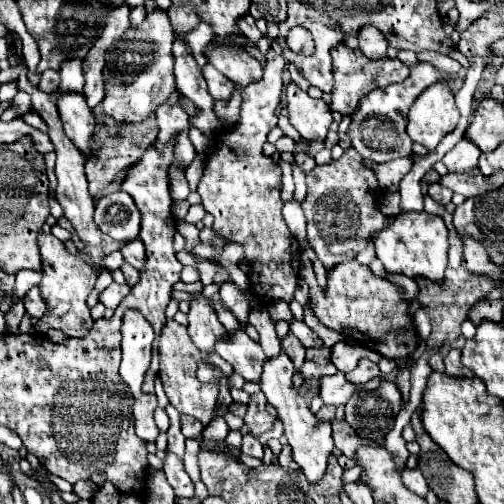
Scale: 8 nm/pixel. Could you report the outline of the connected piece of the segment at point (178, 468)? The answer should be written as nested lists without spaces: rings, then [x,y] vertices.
[[[170,452],[164,460],[164,474],[166,474],[168,484],[174,488],[174,494],[178,498],[192,498],[194,496],[194,484],[190,480],[190,476],[186,474],[182,460]]]

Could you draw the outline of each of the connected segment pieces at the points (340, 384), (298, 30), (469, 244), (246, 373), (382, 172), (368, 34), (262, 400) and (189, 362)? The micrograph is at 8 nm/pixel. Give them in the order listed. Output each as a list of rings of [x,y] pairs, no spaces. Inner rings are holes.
[[[342,372],[334,374],[334,376],[324,376],[320,380],[320,398],[324,404],[346,404],[348,398],[356,392],[356,386],[352,386]]]
[[[301,26],[292,28],[286,36],[287,45],[295,52],[310,56],[314,53],[313,41],[310,32]]]
[[[463,238],[462,261],[467,270],[470,270],[472,274],[488,276],[490,280],[502,276],[502,270],[498,270],[489,260],[484,244],[473,238]]]
[[[244,330],[228,334],[228,340],[220,340],[216,344],[216,352],[232,364],[232,368],[246,380],[246,382],[260,382],[260,372],[266,360],[260,344],[254,342]]]
[[[366,158],[364,164],[368,164],[372,172],[376,172],[376,178],[380,180],[380,184],[384,184],[384,190],[398,192],[400,180],[406,176],[406,170],[410,170],[414,162],[410,158],[396,158],[386,164],[376,164],[372,158]]]
[[[364,28],[360,34],[358,34],[358,42],[360,42],[360,52],[372,60],[378,60],[386,54],[386,38],[382,36],[382,32],[378,32],[376,28]]]
[[[262,394],[250,396],[248,412],[246,412],[244,420],[246,420],[246,424],[250,426],[252,436],[256,436],[256,438],[262,436],[264,432],[268,432],[268,430],[274,426],[276,418],[266,412],[266,396],[262,396]]]
[[[168,318],[164,328],[162,328],[162,334],[160,334],[160,340],[158,340],[158,356],[160,356],[160,380],[162,380],[162,386],[164,386],[164,392],[170,400],[170,404],[182,412],[182,414],[190,414],[194,416],[196,420],[200,420],[204,426],[212,420],[212,410],[216,406],[216,398],[218,398],[218,388],[220,384],[218,382],[200,382],[196,378],[196,370],[198,370],[198,364],[200,362],[208,362],[216,368],[222,370],[222,364],[226,364],[224,360],[220,360],[220,356],[212,354],[212,356],[204,356],[202,352],[198,352],[198,348],[192,344],[190,336],[188,336],[188,328],[178,324],[176,320]]]

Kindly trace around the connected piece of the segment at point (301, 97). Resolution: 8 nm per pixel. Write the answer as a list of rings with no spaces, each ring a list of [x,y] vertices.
[[[294,82],[286,88],[288,120],[306,142],[324,140],[332,124],[332,110],[320,98],[310,98]]]

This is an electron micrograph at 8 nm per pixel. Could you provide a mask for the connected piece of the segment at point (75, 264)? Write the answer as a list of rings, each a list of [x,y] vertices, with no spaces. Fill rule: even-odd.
[[[40,232],[38,248],[40,248],[40,258],[42,258],[42,280],[38,288],[46,300],[46,314],[38,320],[38,324],[34,324],[36,332],[46,334],[46,330],[56,328],[72,338],[88,334],[94,320],[90,318],[90,308],[86,306],[86,298],[94,290],[94,284],[96,284],[94,270],[80,256],[72,256],[54,234]]]

